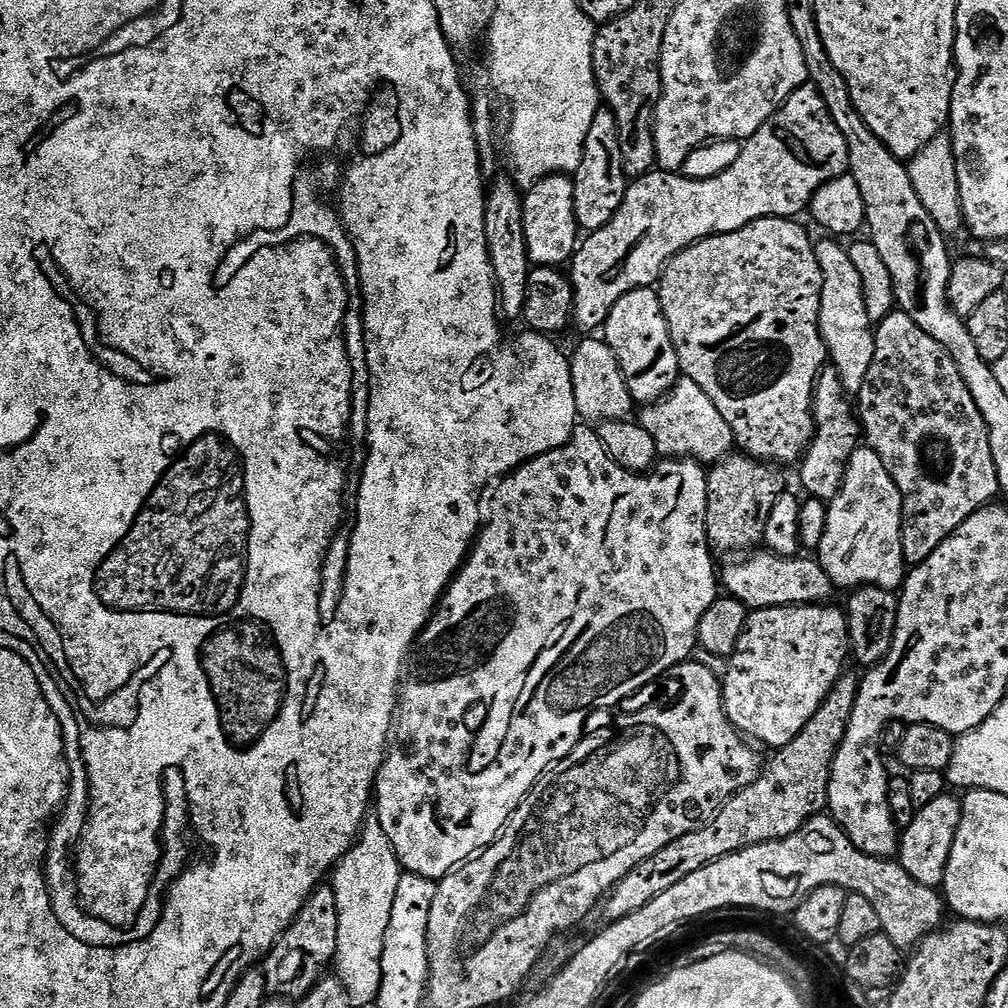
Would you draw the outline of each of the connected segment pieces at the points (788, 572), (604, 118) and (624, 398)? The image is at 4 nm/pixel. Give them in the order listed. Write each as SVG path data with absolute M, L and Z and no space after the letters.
M756 550L741 564L728 564L722 568L722 588L729 596L749 608L790 608L793 604L822 604L831 601L834 585L826 570L815 559L804 560L800 556L775 556L767 550Z
M601 106L594 114L594 122L590 122L582 162L574 174L574 214L577 215L579 227L585 233L602 230L602 226L618 214L618 206L622 206L629 183L630 178L624 172L616 119L607 106Z
M584 338L584 341L570 352L576 415L584 422L627 420L633 415L634 401L624 381L624 375L620 373L618 358L607 340L592 339L596 338Z

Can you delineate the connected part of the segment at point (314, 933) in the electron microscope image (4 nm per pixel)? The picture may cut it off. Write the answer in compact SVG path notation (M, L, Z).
M321 883L310 894L294 922L284 931L280 941L268 951L262 961L262 971L268 996L289 1002L304 999L314 986L325 979L330 965L336 959L338 938L338 910L335 906L335 892L331 883Z

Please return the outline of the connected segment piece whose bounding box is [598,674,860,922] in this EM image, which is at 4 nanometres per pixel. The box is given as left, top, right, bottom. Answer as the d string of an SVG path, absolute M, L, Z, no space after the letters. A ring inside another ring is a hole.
M841 675L822 706L818 706L814 718L802 726L800 733L785 748L777 748L771 753L772 761L763 765L757 780L730 797L714 820L690 834L682 834L682 838L670 842L670 846L658 854L634 866L626 878L616 883L615 888L598 905L601 921L626 918L626 914L642 910L646 902L654 902L658 894L678 886L678 882L694 874L694 870L702 870L702 866L710 866L710 862L718 862L718 858L726 858L726 854L741 852L750 846L785 840L807 820L821 815L828 807L832 763L846 734L846 726L860 689L857 677L848 675Z

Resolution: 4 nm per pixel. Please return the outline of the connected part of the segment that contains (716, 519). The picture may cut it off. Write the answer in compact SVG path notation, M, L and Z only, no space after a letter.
M729 454L717 464L711 465L706 498L706 534L709 549L717 553L747 553L763 545L770 509L774 506L776 497L786 491L786 484L780 477L780 472L779 467L756 460L747 454Z

